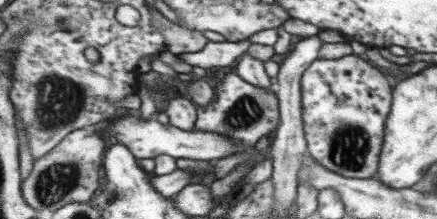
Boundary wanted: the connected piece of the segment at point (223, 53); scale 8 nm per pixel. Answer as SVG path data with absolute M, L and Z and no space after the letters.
M249 40L230 42L212 42L207 44L201 50L195 53L179 53L177 58L189 64L192 67L207 69L208 67L228 67L241 54L245 54L249 47Z

